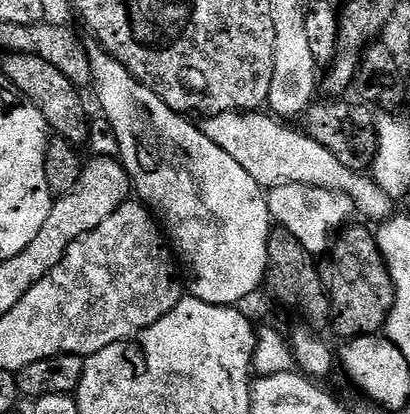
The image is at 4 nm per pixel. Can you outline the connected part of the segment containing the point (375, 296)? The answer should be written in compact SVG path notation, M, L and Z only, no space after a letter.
M350 224L333 239L320 266L320 277L325 297L334 294L334 310L338 310L338 330L354 334L354 330L374 330L382 322L382 310L390 302L390 273L378 251L375 235L362 226Z

